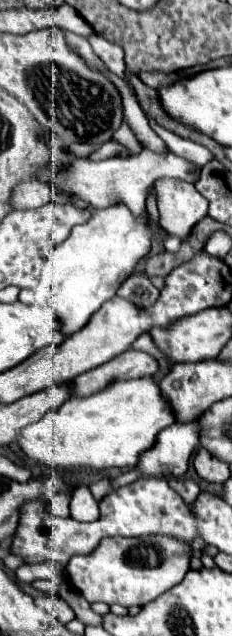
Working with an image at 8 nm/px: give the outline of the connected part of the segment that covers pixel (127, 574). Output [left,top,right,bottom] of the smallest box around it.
[65,536,191,606]

